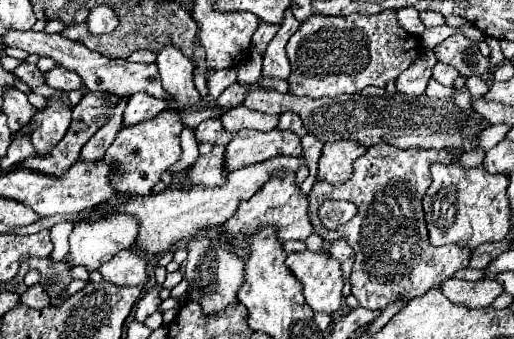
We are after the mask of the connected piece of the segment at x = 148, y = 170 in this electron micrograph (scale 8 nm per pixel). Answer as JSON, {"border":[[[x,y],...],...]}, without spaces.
{"border":[[[164,109],[154,119],[120,129],[114,143],[106,149],[104,157],[100,159],[110,165],[110,185],[116,189],[118,195],[148,195],[152,191],[152,187],[160,181],[160,175],[180,159],[182,127],[184,125],[180,117],[170,109]]]}

